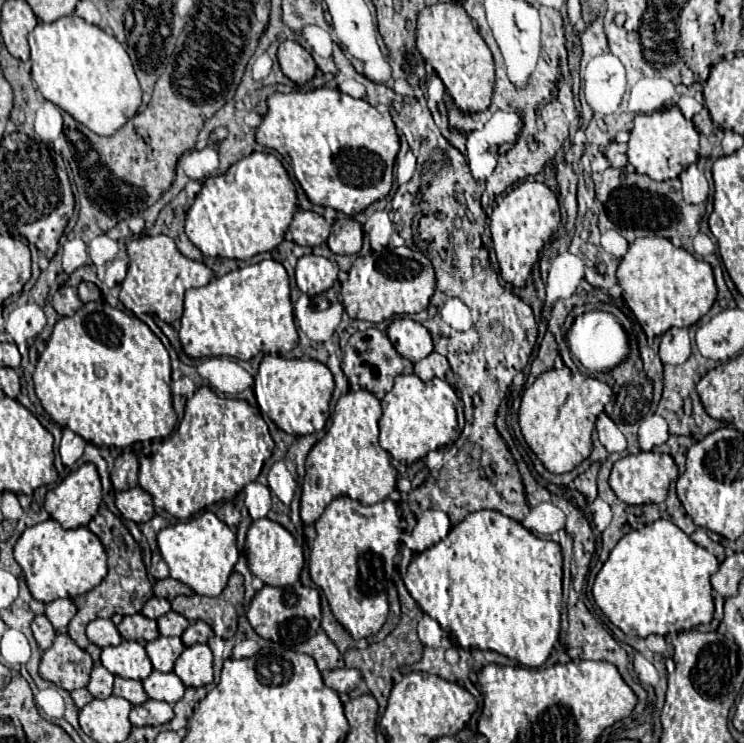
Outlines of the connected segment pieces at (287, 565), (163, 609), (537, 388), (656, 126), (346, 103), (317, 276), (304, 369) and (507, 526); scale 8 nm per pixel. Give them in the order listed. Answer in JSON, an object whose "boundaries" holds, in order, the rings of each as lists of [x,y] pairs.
{"boundaries":[[[[258,519],[250,525],[246,535],[246,557],[252,575],[272,587],[286,587],[296,583],[304,565],[302,547],[296,545],[294,537],[280,523],[270,519]]],[[[152,597],[142,607],[142,615],[148,619],[158,619],[158,617],[166,615],[168,611],[170,611],[170,603],[166,599],[158,599],[158,597]]],[[[568,367],[542,373],[521,397],[520,429],[528,447],[550,473],[568,473],[592,453],[592,431],[596,417],[612,399],[612,389],[588,375],[572,373]]],[[[678,107],[662,109],[650,115],[636,115],[628,141],[628,163],[654,181],[676,179],[686,167],[698,159],[698,131],[692,121],[684,119]]],[[[326,87],[306,93],[274,93],[272,97],[268,97],[266,105],[268,111],[262,117],[260,127],[256,129],[256,143],[278,151],[290,163],[294,177],[302,185],[310,203],[332,207],[348,217],[354,217],[374,201],[388,195],[394,181],[394,159],[400,149],[400,139],[396,135],[396,127],[390,113],[380,113],[364,99],[354,99],[338,89]]],[[[304,255],[296,265],[298,289],[306,295],[322,295],[334,283],[338,275],[338,265],[318,255]]],[[[264,355],[260,369],[254,377],[254,395],[262,413],[266,413],[282,431],[290,435],[310,435],[320,431],[330,417],[330,397],[334,379],[326,365],[320,361],[282,359]]],[[[478,511],[474,515],[468,515],[462,523],[454,525],[450,529],[450,533],[440,543],[432,545],[430,549],[422,551],[420,555],[414,555],[412,561],[410,561],[408,573],[404,577],[404,583],[406,583],[406,589],[412,595],[412,599],[420,605],[420,609],[424,613],[428,613],[432,619],[436,619],[440,623],[440,627],[462,649],[480,649],[480,651],[490,649],[490,651],[496,651],[500,655],[506,655],[508,659],[518,661],[524,667],[540,667],[550,657],[550,651],[558,641],[558,635],[560,635],[560,607],[562,607],[562,549],[554,541],[538,539],[528,529],[524,529],[518,521],[506,517],[498,511]]]]}

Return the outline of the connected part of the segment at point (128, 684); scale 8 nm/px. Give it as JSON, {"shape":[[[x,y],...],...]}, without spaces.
{"shape":[[[118,677],[118,679],[114,681],[114,695],[130,701],[132,705],[142,705],[142,703],[146,703],[146,699],[148,699],[148,695],[146,695],[146,691],[142,689],[142,683],[140,683],[140,681],[122,679],[122,677]]]}

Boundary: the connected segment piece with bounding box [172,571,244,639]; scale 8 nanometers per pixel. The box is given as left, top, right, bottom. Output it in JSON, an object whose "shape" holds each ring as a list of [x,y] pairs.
{"shape":[[[234,571],[220,597],[178,597],[172,599],[172,611],[184,615],[188,621],[200,619],[208,623],[218,637],[230,639],[238,629],[237,603],[244,599],[243,582],[242,575]]]}

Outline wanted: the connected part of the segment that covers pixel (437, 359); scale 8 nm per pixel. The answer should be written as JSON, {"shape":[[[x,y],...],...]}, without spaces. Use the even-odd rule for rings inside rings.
{"shape":[[[430,353],[428,357],[424,357],[422,361],[418,361],[416,365],[414,365],[414,373],[422,379],[422,381],[430,381],[430,379],[434,379],[434,377],[438,377],[438,379],[444,379],[444,375],[446,375],[446,371],[448,371],[448,359],[444,357],[444,355],[440,355],[440,353]]]}

